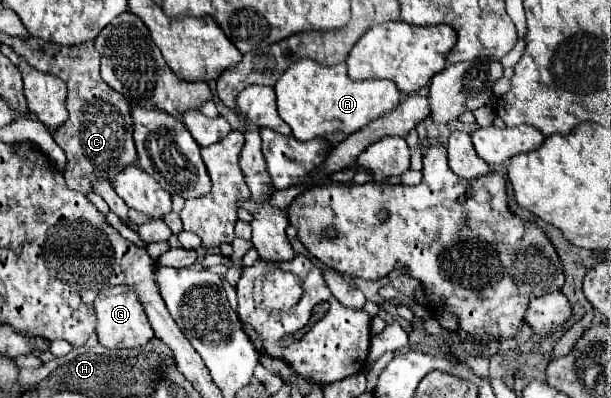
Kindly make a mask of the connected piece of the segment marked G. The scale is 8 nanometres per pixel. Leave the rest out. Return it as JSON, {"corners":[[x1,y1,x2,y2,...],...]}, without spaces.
{"corners":[[109,287,95,299,97,313,97,337,107,349,133,349,149,343,155,335,147,321,147,315,131,287]]}

